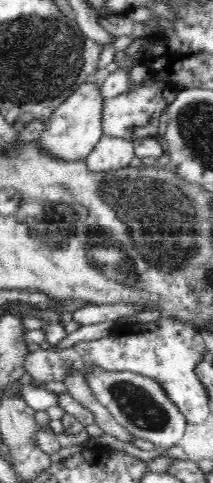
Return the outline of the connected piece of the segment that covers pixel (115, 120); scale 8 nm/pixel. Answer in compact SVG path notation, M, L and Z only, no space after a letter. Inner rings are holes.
M144 84L137 90L128 90L118 96L103 100L102 128L103 134L112 138L125 138L135 141L148 137L156 137L160 115L167 110L164 92L158 86Z

